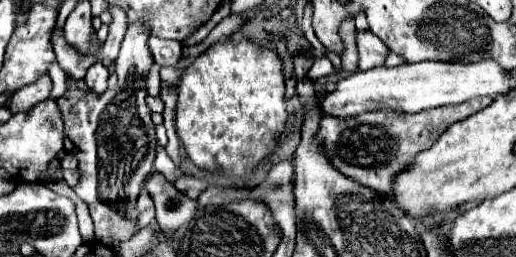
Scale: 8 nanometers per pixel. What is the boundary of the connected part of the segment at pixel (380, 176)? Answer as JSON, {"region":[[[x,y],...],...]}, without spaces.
{"region":[[[477,97],[475,101],[465,101],[463,105],[435,107],[435,109],[425,109],[413,115],[399,113],[395,109],[367,111],[367,113],[361,113],[359,117],[349,117],[349,119],[325,115],[321,121],[319,137],[325,141],[327,153],[333,165],[341,169],[341,173],[379,193],[391,195],[393,177],[405,171],[419,151],[429,149],[447,127],[451,127],[457,121],[463,121],[465,117],[485,109],[491,103],[493,103],[491,97]]]}

